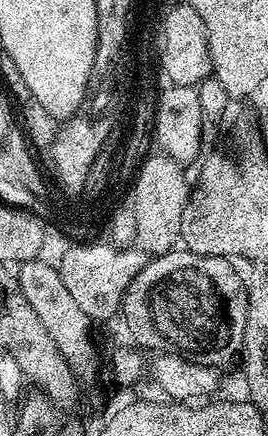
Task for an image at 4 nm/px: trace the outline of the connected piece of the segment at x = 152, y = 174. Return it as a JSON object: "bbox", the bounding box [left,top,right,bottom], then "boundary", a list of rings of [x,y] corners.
{"bbox":[130,154,190,256],"boundary":[[[163,154],[155,155],[149,155],[140,165],[130,193],[132,192],[132,224],[136,227],[135,243],[152,256],[160,256],[164,252],[173,251],[180,239],[182,210],[187,204],[190,180],[188,184],[180,169],[183,168],[181,161],[171,160]]]}

